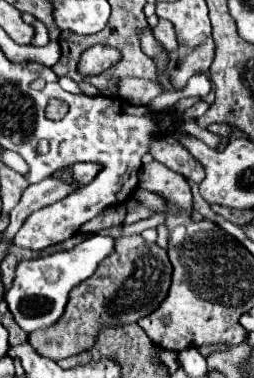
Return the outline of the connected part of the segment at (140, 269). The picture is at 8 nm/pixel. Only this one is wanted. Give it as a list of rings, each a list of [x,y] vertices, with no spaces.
[[[117,237],[113,253],[117,257],[105,257],[95,273],[69,293],[65,313],[55,325],[49,329],[37,329],[29,335],[29,343],[37,353],[53,361],[71,357],[95,343],[101,325],[137,323],[161,305],[169,291],[173,271],[167,251],[157,243],[147,243],[143,237]]]

